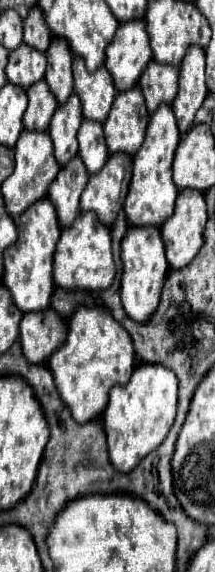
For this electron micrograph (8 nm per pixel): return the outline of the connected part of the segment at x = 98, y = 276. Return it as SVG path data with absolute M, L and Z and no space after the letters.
M81 213L73 225L61 229L61 241L53 261L53 279L63 289L107 289L115 277L111 257L111 235L95 213Z

